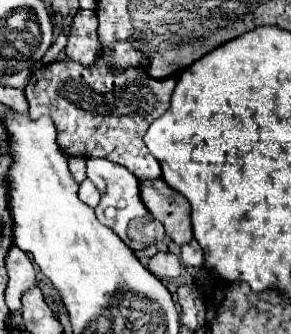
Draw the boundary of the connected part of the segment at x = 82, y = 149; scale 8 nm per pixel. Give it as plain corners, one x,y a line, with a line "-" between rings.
117,42
113,52
109,52
109,60
113,60
117,68
125,66
125,72
111,74
101,60
95,60
91,68
83,68
69,58
33,70
31,80
25,86
29,116
49,116
55,122
57,144
67,156
105,158
129,168
139,180
157,180
161,178
161,166
143,144
143,134
151,122
169,108
175,78
153,80
151,76
145,76
145,72
137,68
137,64
145,64
145,56
129,42

